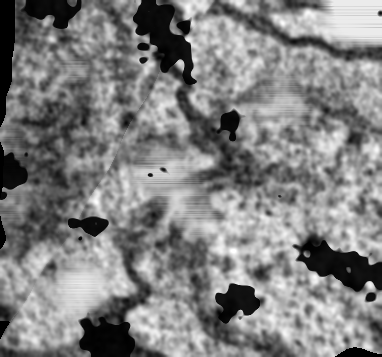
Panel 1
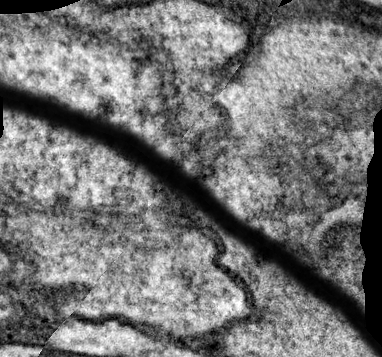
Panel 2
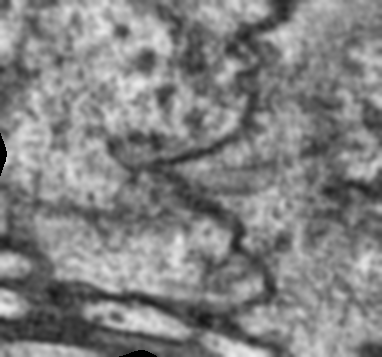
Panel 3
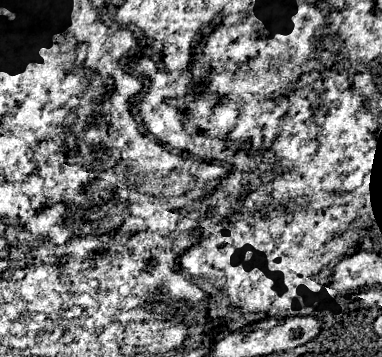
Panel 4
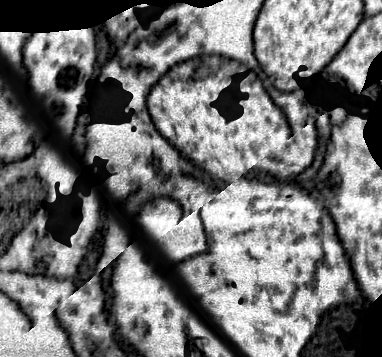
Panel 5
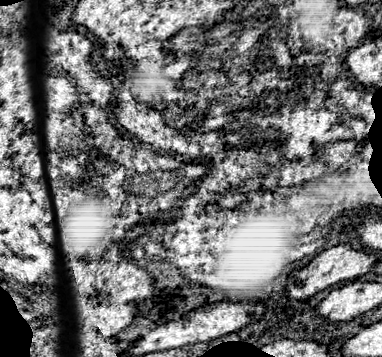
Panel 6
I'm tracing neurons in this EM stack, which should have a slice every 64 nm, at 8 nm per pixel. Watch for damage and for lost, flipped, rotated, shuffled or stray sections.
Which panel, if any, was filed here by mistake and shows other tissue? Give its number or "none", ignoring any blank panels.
5

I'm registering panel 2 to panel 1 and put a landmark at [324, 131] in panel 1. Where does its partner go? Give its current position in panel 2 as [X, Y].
[93, 203]

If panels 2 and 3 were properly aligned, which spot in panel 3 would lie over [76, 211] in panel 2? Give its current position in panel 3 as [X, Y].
[79, 214]

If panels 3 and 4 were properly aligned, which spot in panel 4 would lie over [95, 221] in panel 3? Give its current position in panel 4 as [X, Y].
[286, 224]

